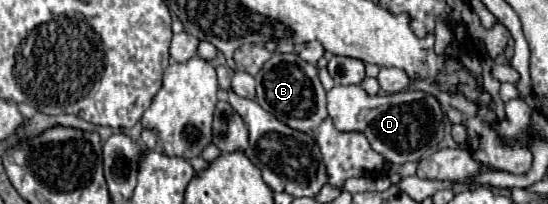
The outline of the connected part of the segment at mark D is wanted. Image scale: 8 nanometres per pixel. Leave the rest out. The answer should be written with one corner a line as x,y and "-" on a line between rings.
335,85
327,91
327,111
339,131
363,133
379,155
391,163
419,161
435,153
445,137
447,115
435,95
419,89
405,89
393,95
369,95
359,85

